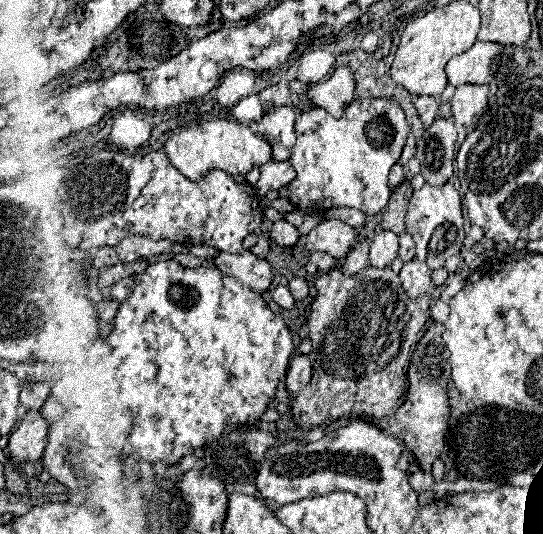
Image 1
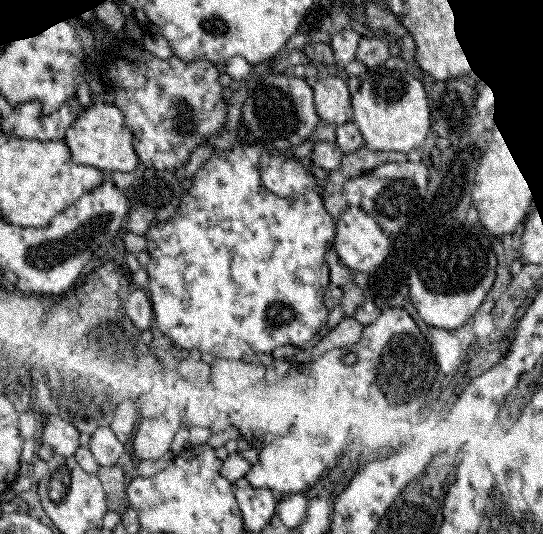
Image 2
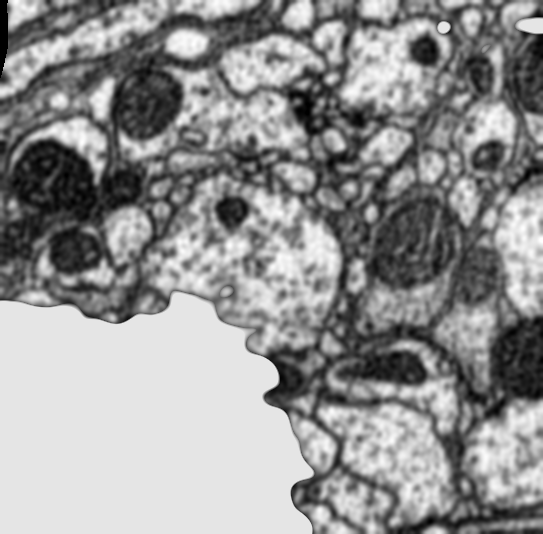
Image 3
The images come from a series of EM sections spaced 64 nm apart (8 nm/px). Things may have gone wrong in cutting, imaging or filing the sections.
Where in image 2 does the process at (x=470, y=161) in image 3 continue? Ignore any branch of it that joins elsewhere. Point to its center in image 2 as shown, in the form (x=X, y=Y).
(x=73, y=500)

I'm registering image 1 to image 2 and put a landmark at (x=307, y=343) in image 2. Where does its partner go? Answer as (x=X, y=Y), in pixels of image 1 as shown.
(x=170, y=260)

